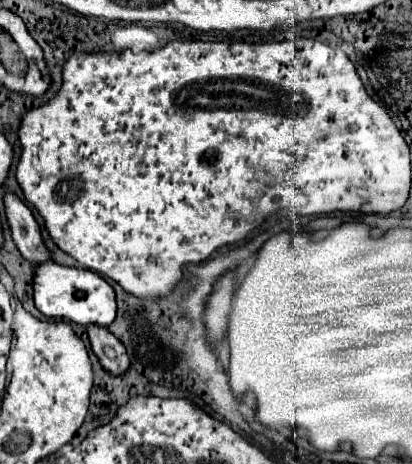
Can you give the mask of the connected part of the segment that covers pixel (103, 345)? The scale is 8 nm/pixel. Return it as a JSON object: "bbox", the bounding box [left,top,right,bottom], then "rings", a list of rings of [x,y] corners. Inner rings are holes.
{"bbox":[89,326,131,376],"rings":[[[91,326],[89,340],[91,340],[91,348],[93,348],[95,356],[99,358],[105,372],[109,372],[111,376],[123,376],[129,370],[131,362],[127,358],[125,346],[107,328]]]}

